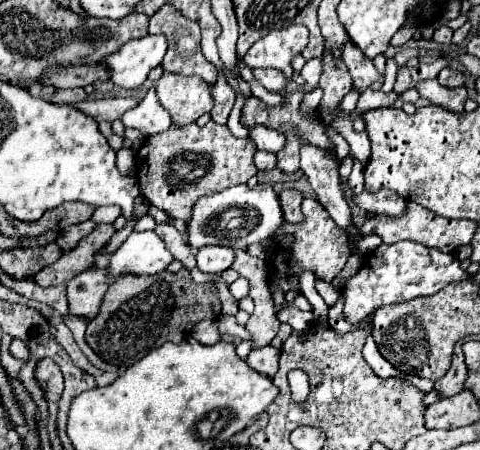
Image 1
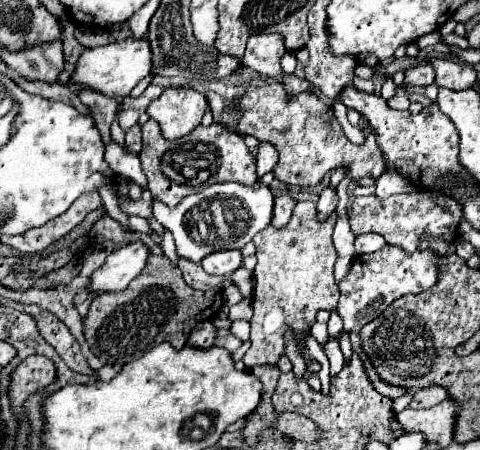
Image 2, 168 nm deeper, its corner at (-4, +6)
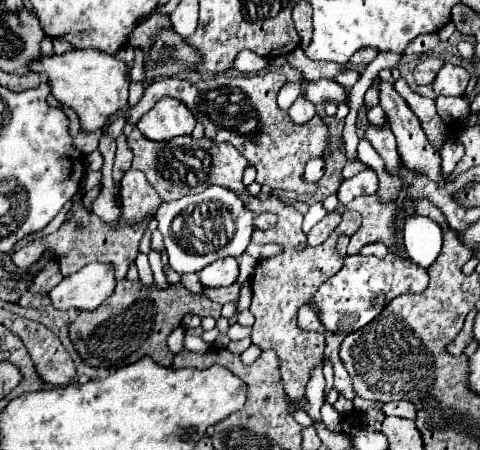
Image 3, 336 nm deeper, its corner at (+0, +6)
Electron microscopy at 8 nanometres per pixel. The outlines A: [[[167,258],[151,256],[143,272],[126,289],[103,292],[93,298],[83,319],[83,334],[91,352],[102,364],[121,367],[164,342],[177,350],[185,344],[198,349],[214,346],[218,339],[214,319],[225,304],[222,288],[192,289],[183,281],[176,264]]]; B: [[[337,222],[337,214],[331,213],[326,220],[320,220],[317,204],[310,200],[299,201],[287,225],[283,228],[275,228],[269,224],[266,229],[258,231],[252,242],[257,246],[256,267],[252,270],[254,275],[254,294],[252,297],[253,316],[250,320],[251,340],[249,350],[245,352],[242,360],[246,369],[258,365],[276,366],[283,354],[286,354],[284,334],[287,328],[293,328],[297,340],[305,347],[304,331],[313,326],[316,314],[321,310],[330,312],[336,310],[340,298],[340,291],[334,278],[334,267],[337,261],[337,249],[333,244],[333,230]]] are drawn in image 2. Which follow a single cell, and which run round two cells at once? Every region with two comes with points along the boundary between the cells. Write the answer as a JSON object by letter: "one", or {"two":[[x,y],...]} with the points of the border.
{"A":{"two":[[213,319],[204,319],[199,322],[190,331],[187,343]]},"B":"one"}

